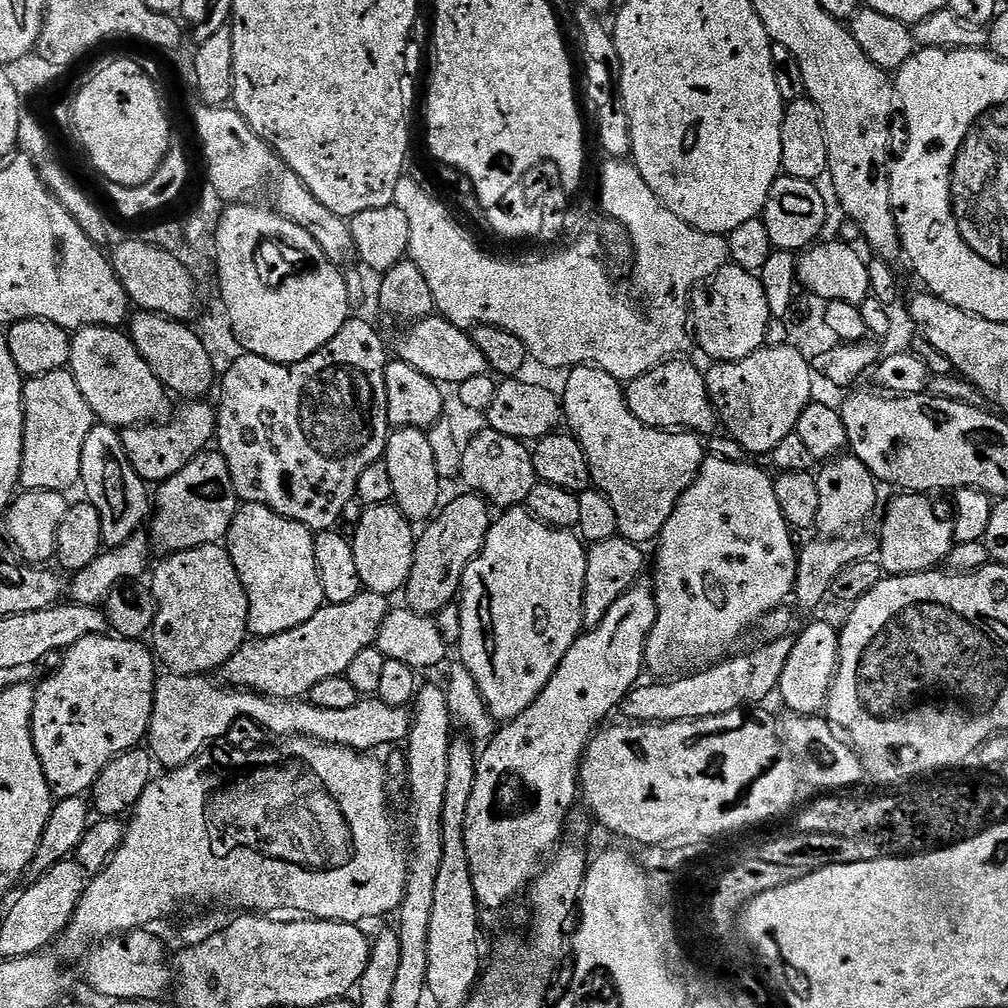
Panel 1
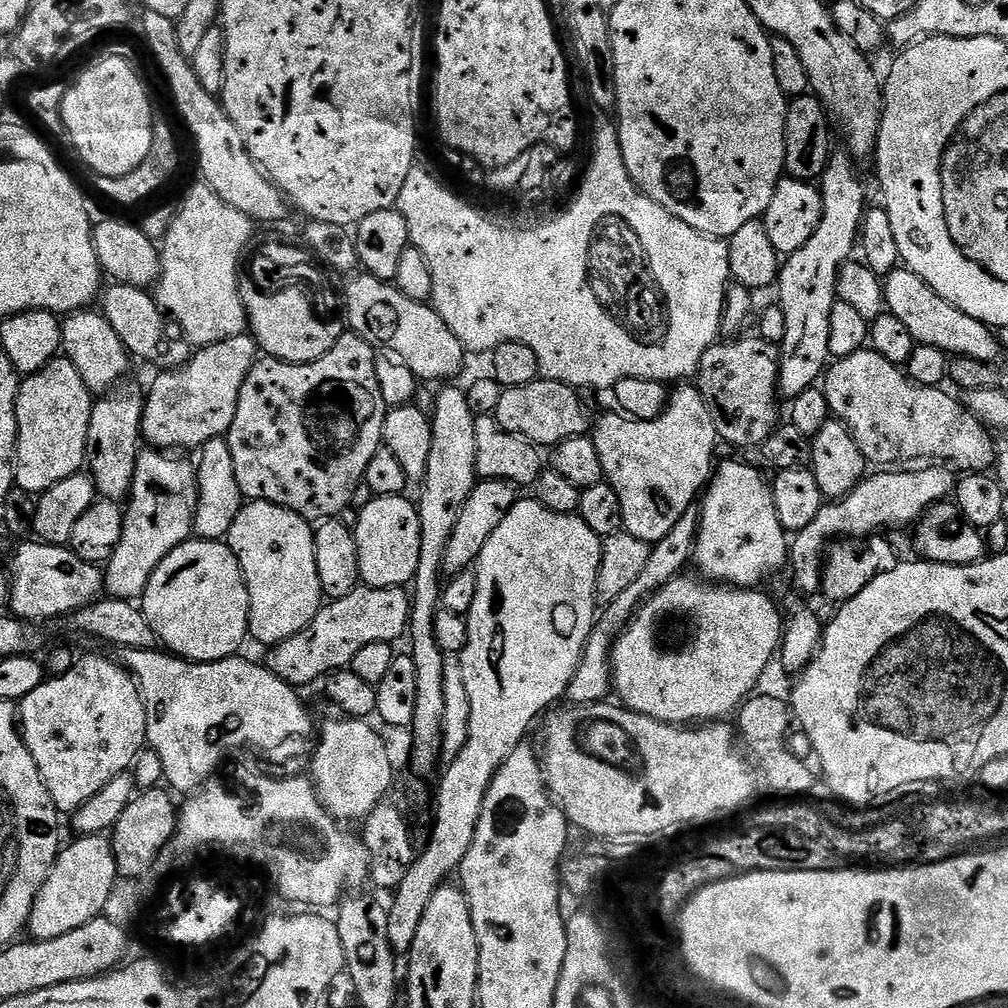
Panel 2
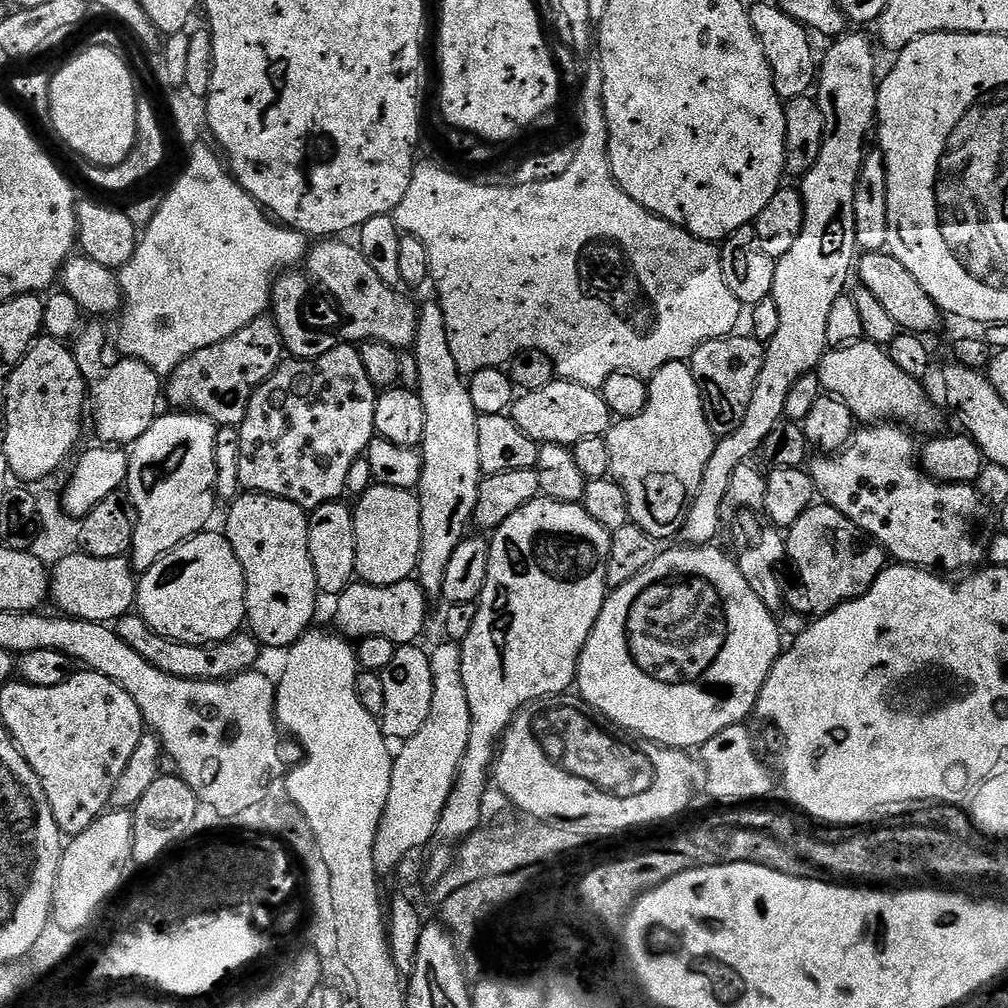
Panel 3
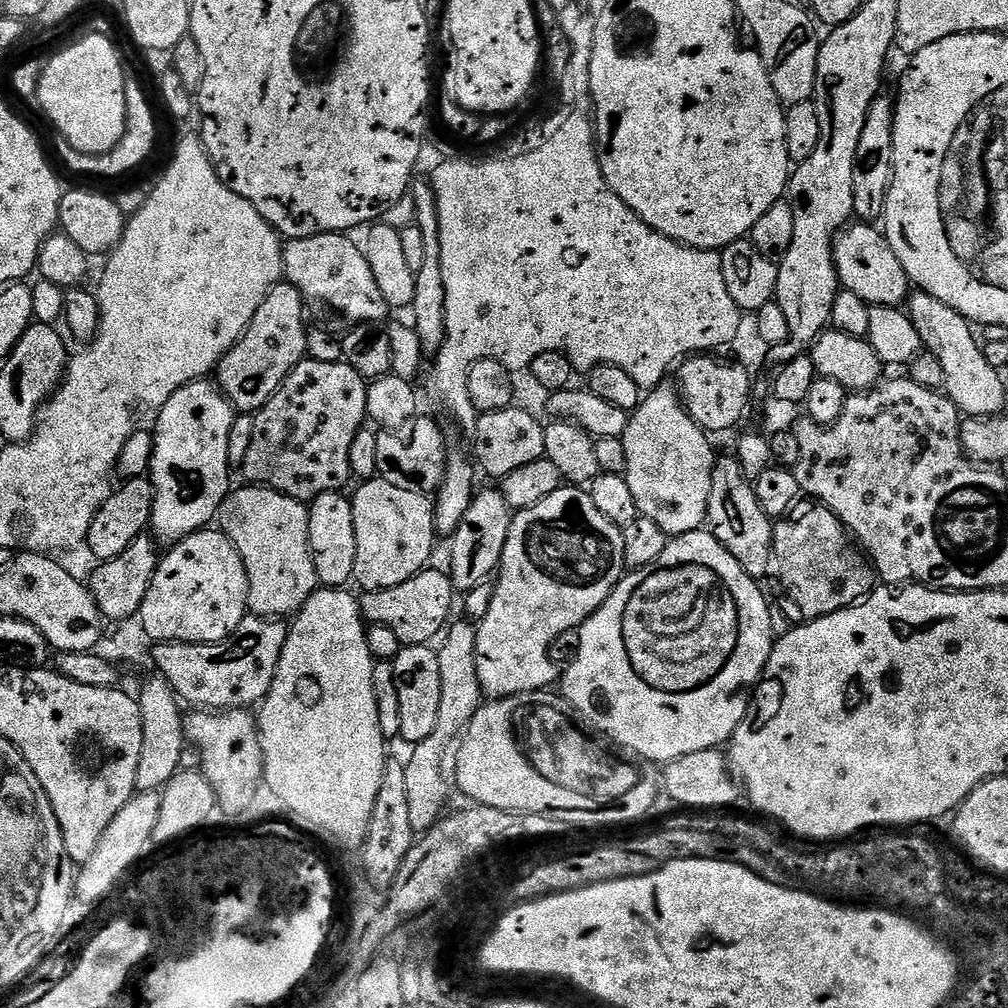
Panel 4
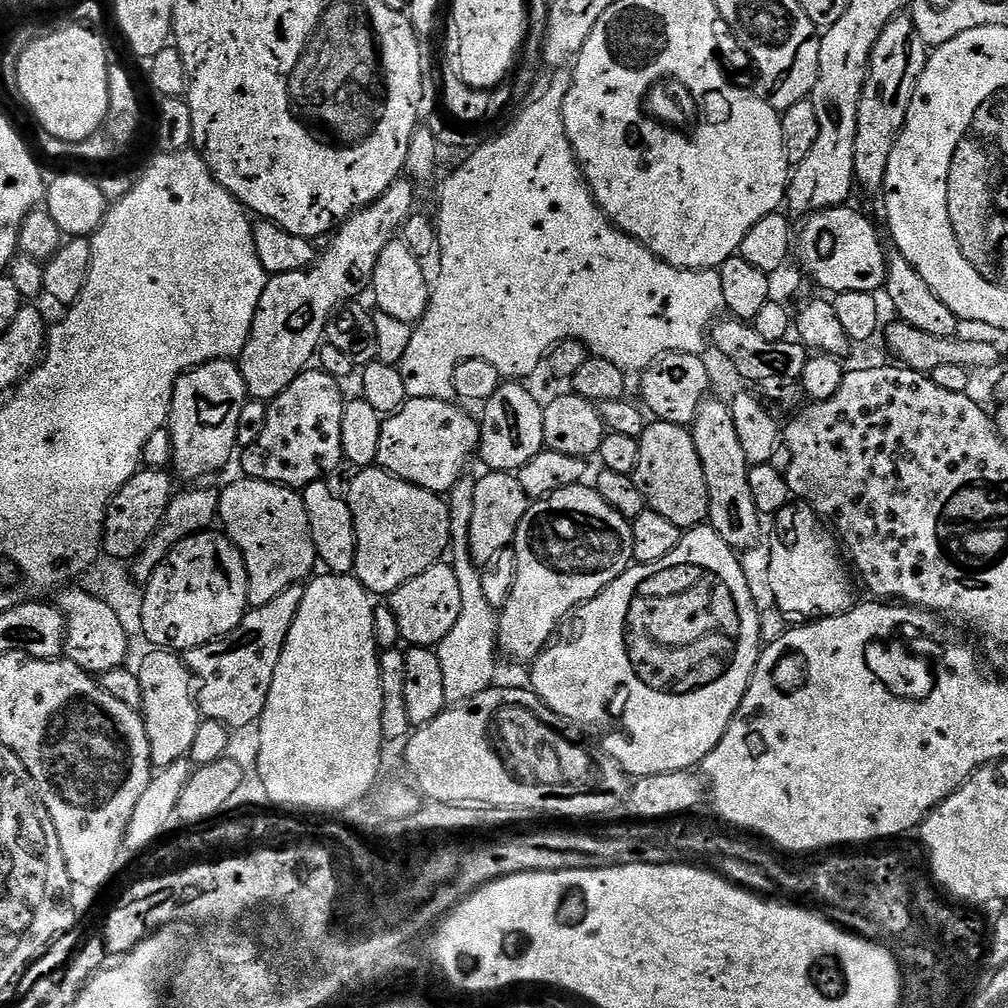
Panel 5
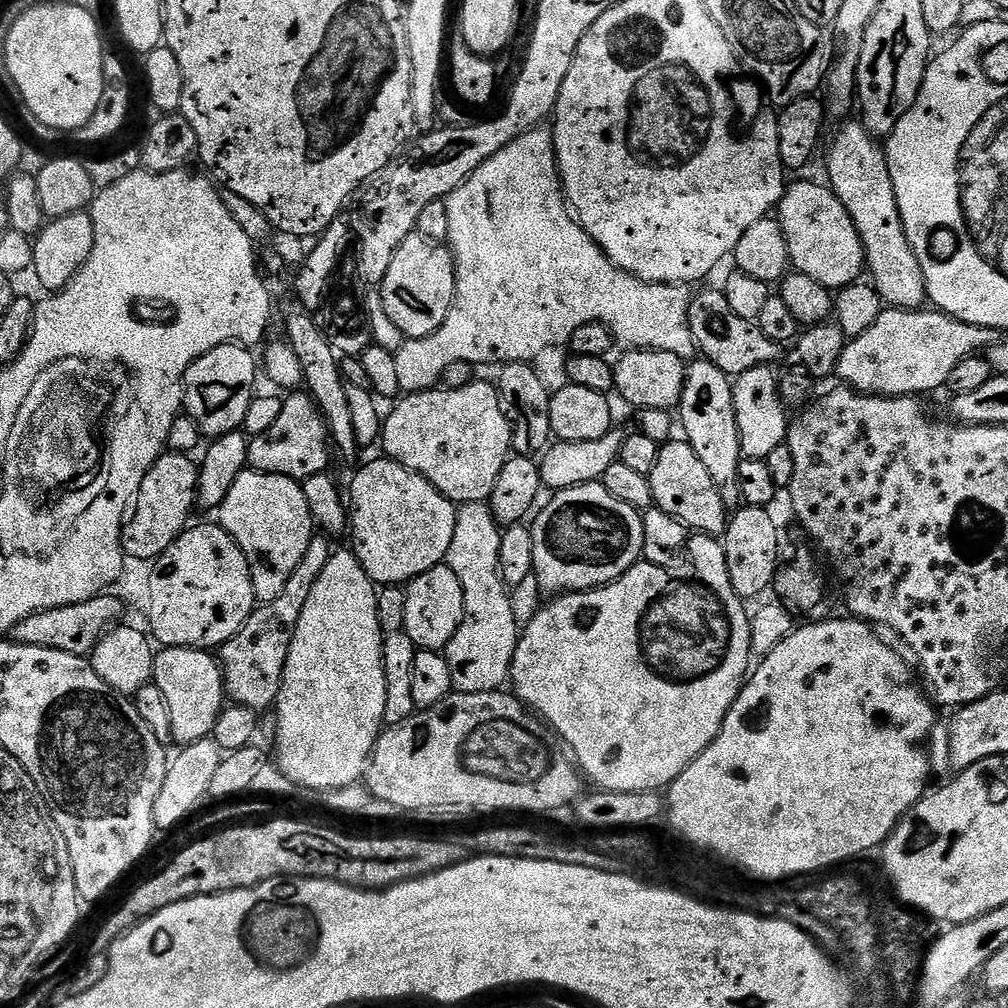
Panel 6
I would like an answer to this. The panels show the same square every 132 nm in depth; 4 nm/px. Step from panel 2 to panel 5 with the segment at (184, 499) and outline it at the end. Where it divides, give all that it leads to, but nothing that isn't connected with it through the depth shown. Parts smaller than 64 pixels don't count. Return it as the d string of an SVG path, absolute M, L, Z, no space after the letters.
M211 360L176 379L166 427L174 442L171 467L176 468L177 477L188 480L184 482L200 482L203 476L226 467L231 460L233 463L238 448L238 418L248 399L240 365L232 360Z

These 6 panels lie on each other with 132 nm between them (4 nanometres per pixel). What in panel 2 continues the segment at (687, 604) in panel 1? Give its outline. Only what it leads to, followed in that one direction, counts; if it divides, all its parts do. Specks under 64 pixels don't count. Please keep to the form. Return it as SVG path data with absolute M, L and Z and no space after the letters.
M728 460L713 471L699 505L700 525L696 535L696 545L692 551L691 563L703 579L733 588L755 589L767 576L772 576L790 560L790 536L782 522L778 522L778 510L774 510L774 498L769 481L760 477L756 468L743 464L740 460Z

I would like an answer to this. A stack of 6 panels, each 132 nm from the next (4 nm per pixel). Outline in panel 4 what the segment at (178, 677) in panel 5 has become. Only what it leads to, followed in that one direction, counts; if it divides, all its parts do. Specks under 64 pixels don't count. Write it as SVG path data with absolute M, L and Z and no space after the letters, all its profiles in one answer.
M152 674L141 686L138 699L142 714L142 756L138 758L136 790L160 792L170 782L170 778L174 778L174 774L181 771L179 758L186 747L181 705L176 693L159 674Z

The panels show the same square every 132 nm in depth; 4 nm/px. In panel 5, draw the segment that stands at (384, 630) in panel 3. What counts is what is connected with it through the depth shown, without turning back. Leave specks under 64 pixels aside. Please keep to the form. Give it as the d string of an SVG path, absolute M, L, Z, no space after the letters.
M441 562L422 570L418 578L410 578L390 597L390 606L394 610L394 618L398 618L398 630L401 641L405 645L418 648L439 646L442 638L450 634L454 622L458 622L458 614L462 614L462 590L458 587L458 577L454 575L451 563Z

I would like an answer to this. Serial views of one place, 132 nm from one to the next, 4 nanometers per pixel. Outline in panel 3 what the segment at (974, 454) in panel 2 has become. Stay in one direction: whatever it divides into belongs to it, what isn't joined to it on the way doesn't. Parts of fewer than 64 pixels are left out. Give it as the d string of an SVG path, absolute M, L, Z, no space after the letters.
M862 339L845 348L833 348L825 352L818 375L821 389L827 395L841 400L861 425L899 422L917 433L936 434L941 431L940 416L927 390L923 388L925 385L894 366L887 351L879 344Z

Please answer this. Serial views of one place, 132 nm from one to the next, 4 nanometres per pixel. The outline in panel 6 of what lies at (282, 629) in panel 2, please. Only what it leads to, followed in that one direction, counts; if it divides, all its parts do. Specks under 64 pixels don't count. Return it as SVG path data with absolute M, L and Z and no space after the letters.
M245 470L230 486L230 494L221 502L218 509L218 523L225 528L238 542L242 554L246 554L246 562L250 566L250 578L254 586L254 594L260 604L274 602L286 590L286 582L290 582L290 574L298 570L298 562L306 554L306 546L310 546L314 535L314 521L310 506L306 506L306 494L297 481L265 472Z

